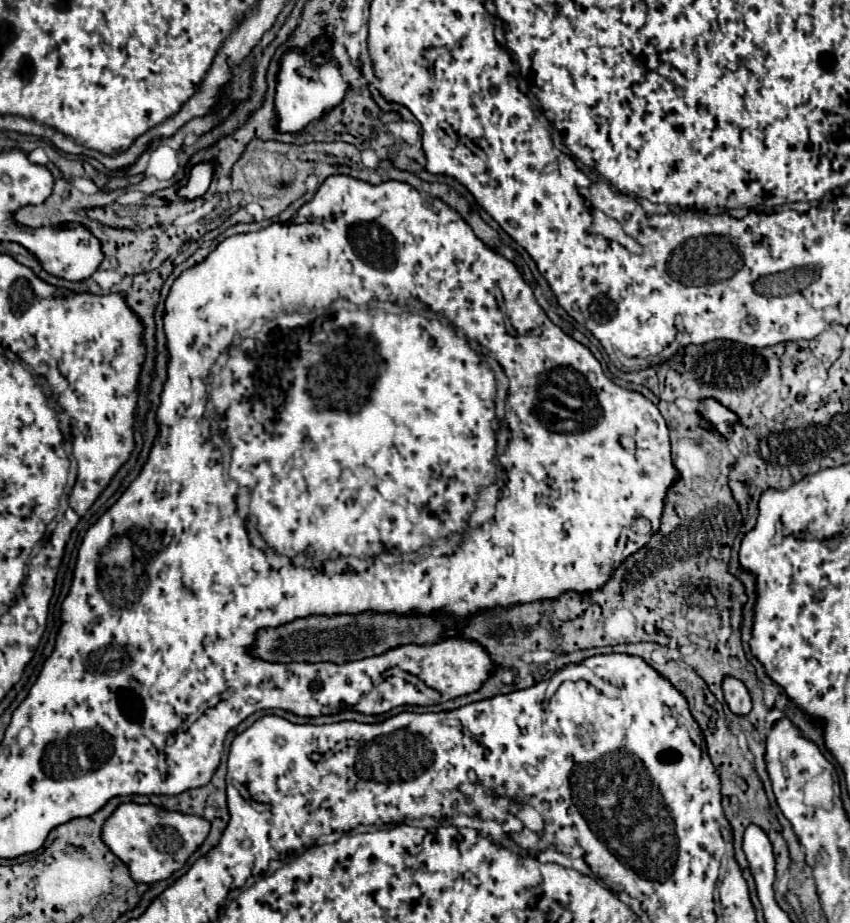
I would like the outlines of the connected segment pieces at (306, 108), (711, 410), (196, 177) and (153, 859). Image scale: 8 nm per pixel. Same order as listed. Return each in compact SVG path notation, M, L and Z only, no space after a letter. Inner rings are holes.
M291 51L281 59L281 71L277 81L277 95L275 95L275 111L279 119L279 131L301 131L307 123L319 119L325 111L337 107L347 91L347 81L343 79L337 63L331 59L327 65L317 67L317 81L311 81L301 75L301 67L305 67L305 59L301 51Z
M713 399L703 401L701 405L703 405L703 409L705 409L705 427L707 427L707 429L715 429L715 423L721 423L721 425L729 427L729 425L733 425L733 423L739 421L733 411L725 409L723 405L719 405L719 403L713 401Z
M203 163L203 165L195 165L191 169L191 175L189 175L189 183L185 187L179 189L181 197L189 197L189 199L195 199L195 197L201 197L209 183L211 183L211 177L213 177L213 165L211 163Z
M123 803L103 825L103 841L129 867L133 881L157 883L179 871L187 859L203 845L211 823L199 815L165 811L155 805Z

